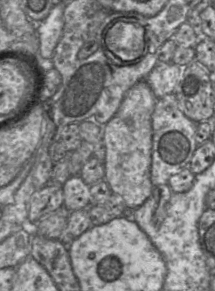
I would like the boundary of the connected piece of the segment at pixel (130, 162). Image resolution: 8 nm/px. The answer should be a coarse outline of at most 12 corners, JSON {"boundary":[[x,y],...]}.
{"boundary":[[134,85],[104,127],[104,180],[132,211],[151,195],[157,98]]}

